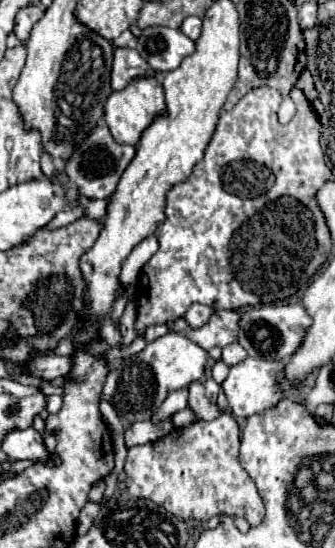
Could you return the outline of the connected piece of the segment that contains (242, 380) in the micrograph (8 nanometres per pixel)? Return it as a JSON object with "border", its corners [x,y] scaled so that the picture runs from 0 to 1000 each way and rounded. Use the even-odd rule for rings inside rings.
{"border":[[[737,651],[719,662],[684,670],[678,692],[660,699],[660,710],[684,732],[684,746],[701,761],[749,761],[761,754],[785,754],[791,746],[827,739],[851,724],[851,710],[827,710],[827,688],[845,681],[839,659],[803,659],[785,651]]]}

